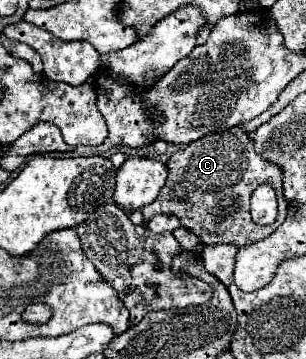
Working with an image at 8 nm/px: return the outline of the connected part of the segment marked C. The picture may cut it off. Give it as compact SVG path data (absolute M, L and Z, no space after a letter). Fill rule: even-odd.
M234 126L220 134L208 134L192 144L188 144L184 150L178 150L168 160L168 180L162 186L158 198L154 204L148 204L142 208L144 214L144 226L148 220L156 214L174 214L180 218L182 226L192 230L202 244L236 244L244 246L250 242L256 242L260 238L266 238L266 234L272 234L278 228L278 222L286 218L288 202L282 194L282 172L278 172L278 166L272 162L266 162L256 150L254 140L250 134L246 134L244 126ZM260 182L272 182L276 196L278 196L278 216L274 224L260 226L250 216L250 194ZM182 186L184 198L174 200L170 192ZM224 198L234 198L236 204L232 208L226 208L220 212L220 204Z

